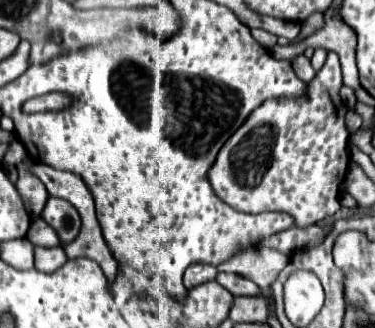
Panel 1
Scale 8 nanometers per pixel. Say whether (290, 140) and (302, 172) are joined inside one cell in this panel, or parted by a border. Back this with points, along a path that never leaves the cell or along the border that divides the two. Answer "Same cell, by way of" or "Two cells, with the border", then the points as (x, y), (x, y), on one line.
Same cell, by way of (300, 177)

